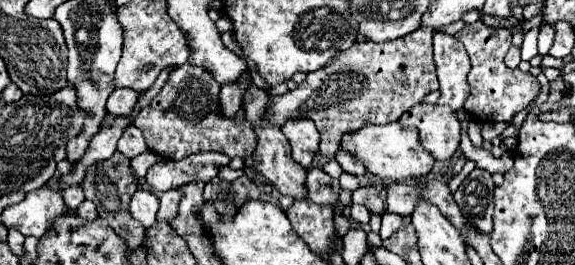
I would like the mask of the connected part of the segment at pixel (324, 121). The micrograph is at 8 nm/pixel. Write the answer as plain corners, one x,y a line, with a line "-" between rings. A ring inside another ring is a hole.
423,26
423,28
403,36
399,40
389,40
389,42
381,42
381,44
377,44
377,42
355,42
349,50
345,50
343,54
337,54
331,62
327,62
327,66
323,66
323,70
307,74
305,82
299,84
295,90
285,92
283,96
271,96
269,102
267,102
265,120
271,122
273,126
279,126
279,128
283,128
283,124
289,118
291,120
301,120
301,118
313,120
319,134
321,134
319,152
327,158
333,158
333,154
339,146
339,138
347,130
359,130
365,124
395,122
395,120
401,118
401,114
405,110
419,104
425,94
429,94
433,90
439,90
433,61
433,34
433,28

